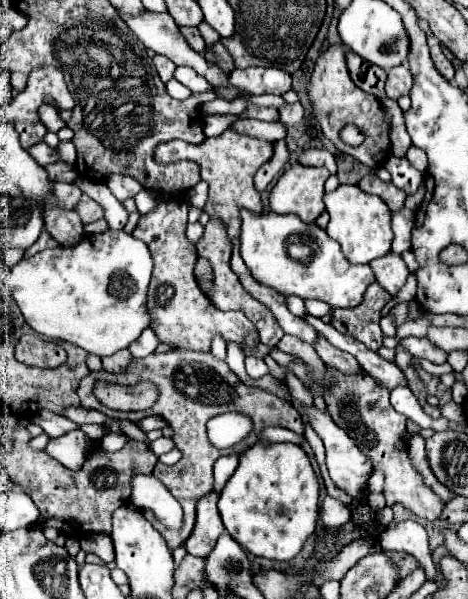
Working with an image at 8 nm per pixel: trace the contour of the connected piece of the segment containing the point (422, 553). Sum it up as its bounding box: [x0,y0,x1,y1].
[380,520,436,580]

